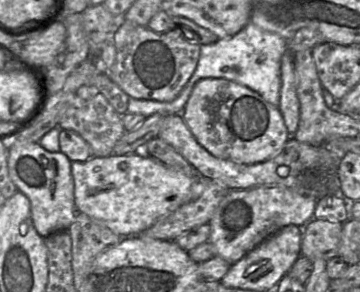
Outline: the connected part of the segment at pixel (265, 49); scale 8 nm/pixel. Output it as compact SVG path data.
M249 22L241 31L232 37L219 39L215 43L201 45L196 69L187 84L170 102L129 98L128 112L142 114L146 117L159 113L162 115L181 114L194 85L204 78L223 78L239 83L261 95L267 102L278 106L280 102L280 66L281 58L290 52L288 41L276 33L262 30Z

